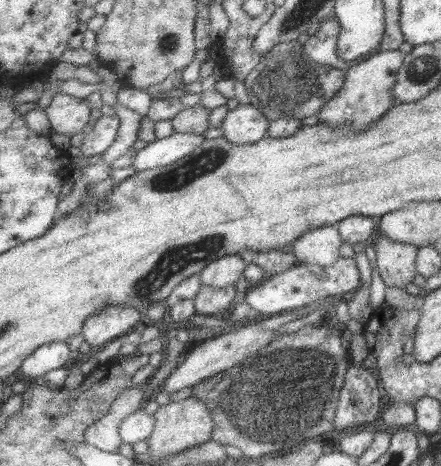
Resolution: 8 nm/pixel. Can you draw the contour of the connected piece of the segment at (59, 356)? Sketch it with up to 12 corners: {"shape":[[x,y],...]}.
{"shape":[[68,341],[38,348],[22,365],[22,381],[68,368]]}

